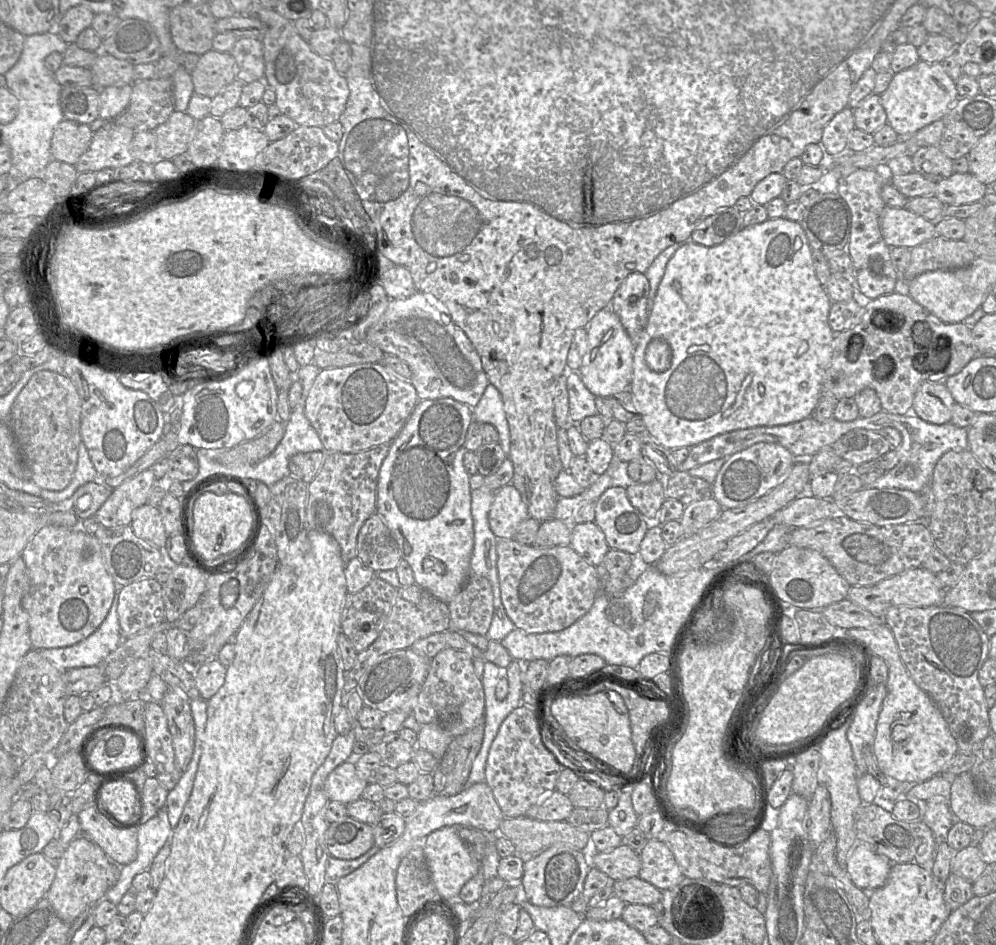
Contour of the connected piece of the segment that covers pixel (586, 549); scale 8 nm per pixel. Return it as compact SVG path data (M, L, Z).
M595 522L573 524L570 546L594 566L600 565L610 550L604 533Z

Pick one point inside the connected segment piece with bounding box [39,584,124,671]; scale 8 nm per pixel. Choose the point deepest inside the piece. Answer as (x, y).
(91, 651)

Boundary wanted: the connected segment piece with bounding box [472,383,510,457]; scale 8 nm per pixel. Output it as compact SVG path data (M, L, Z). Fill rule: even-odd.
M489 383L480 401L472 409L474 421L490 423L495 426L499 434L499 444L508 457L510 453L510 431L499 390Z

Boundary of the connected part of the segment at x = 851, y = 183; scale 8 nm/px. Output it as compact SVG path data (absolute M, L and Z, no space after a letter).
M879 165L874 169L860 169L840 179L839 195L848 204L851 216L851 232L846 252L851 257L856 269L856 279L863 300L873 300L879 296L894 292L899 278L890 256L890 249L884 241L880 219L886 204L881 191L889 183L891 172L887 165Z

